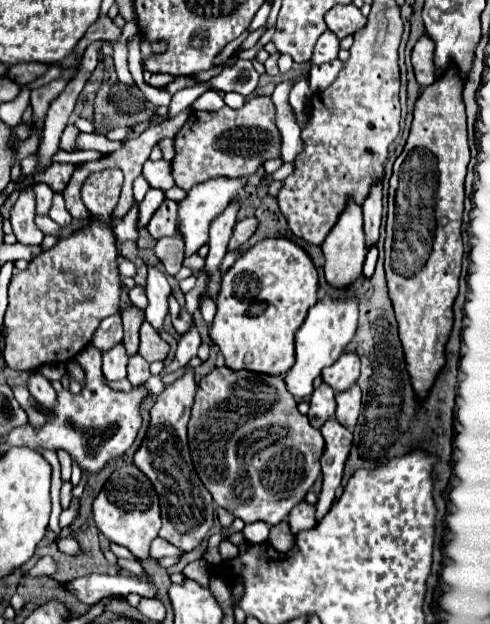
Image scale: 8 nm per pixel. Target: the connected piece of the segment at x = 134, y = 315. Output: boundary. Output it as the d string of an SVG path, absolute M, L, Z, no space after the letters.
M130 307L122 313L122 319L124 319L124 349L126 349L126 355L132 357L138 353L138 329L140 329L140 323L144 321L144 311L138 309L138 307Z

